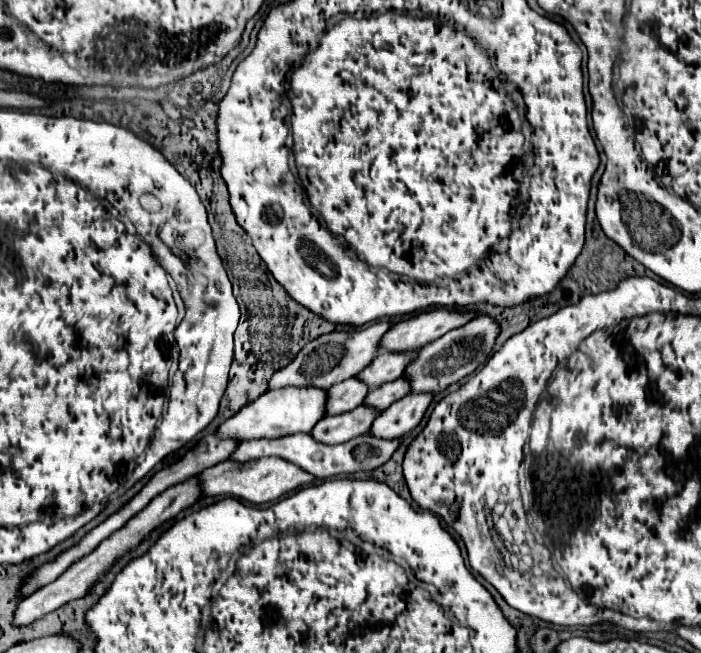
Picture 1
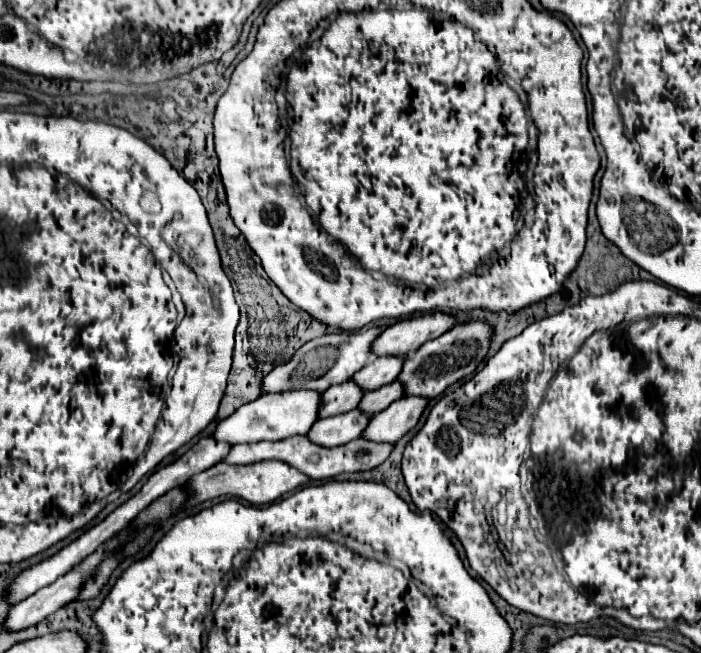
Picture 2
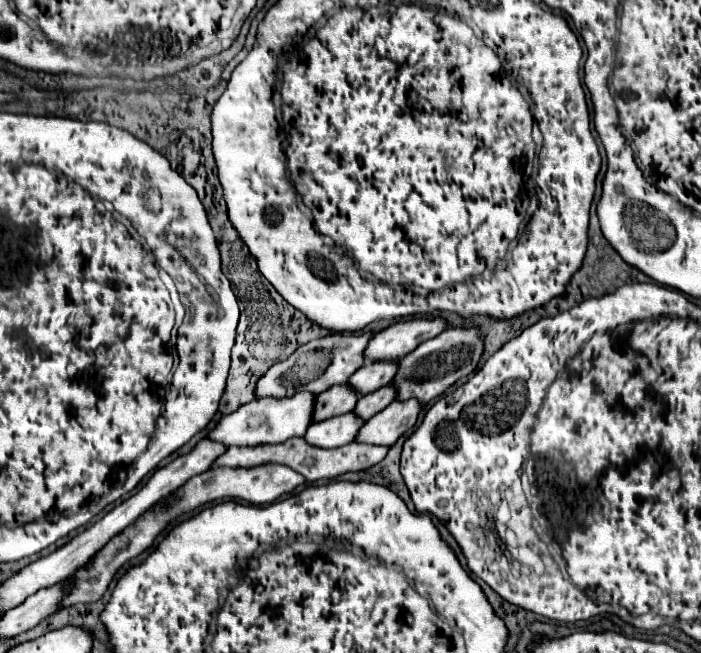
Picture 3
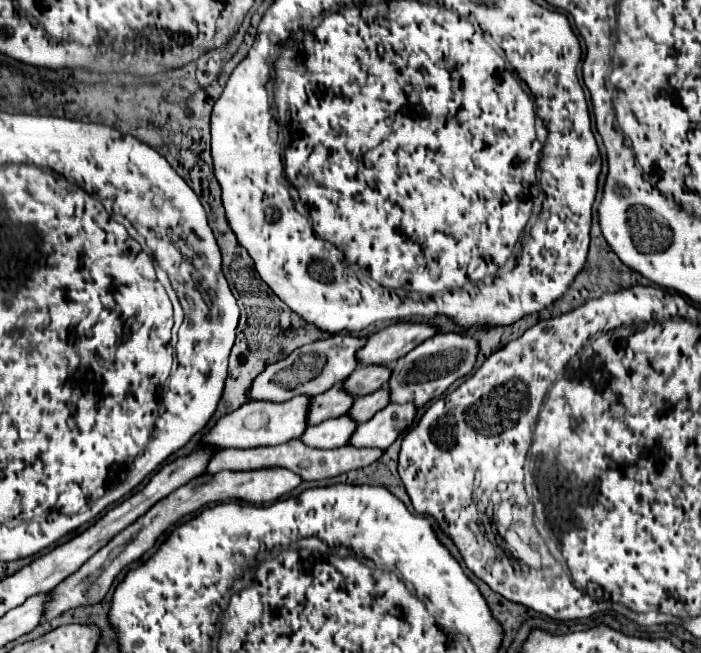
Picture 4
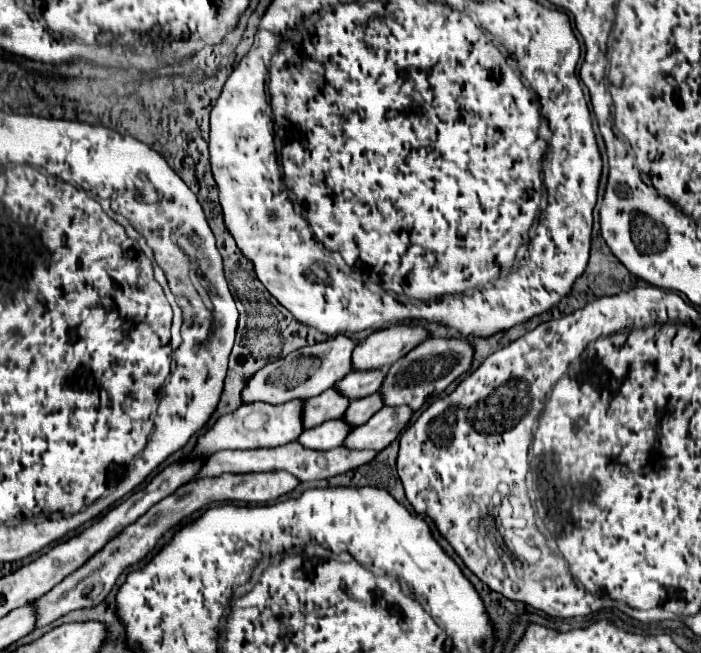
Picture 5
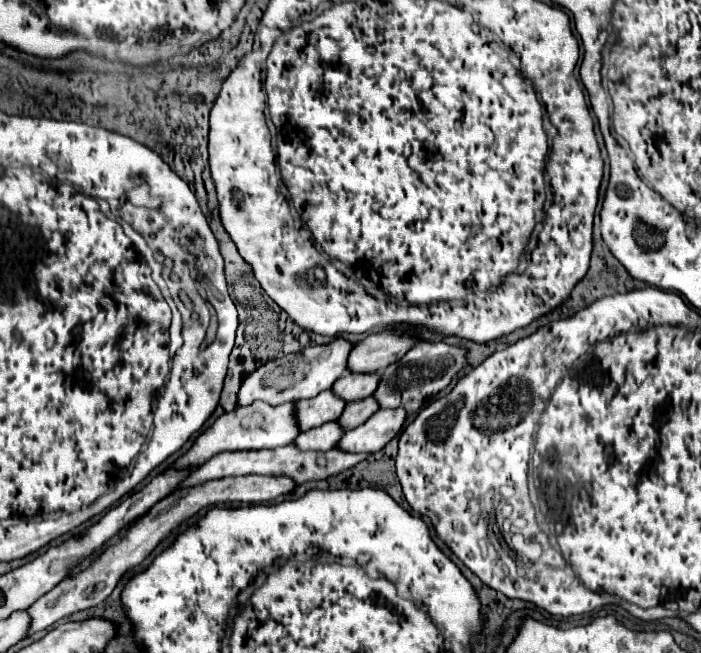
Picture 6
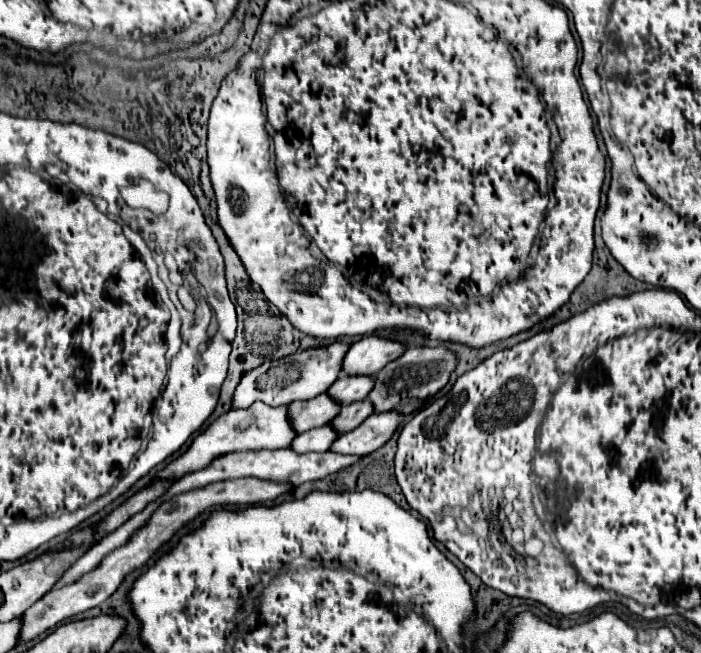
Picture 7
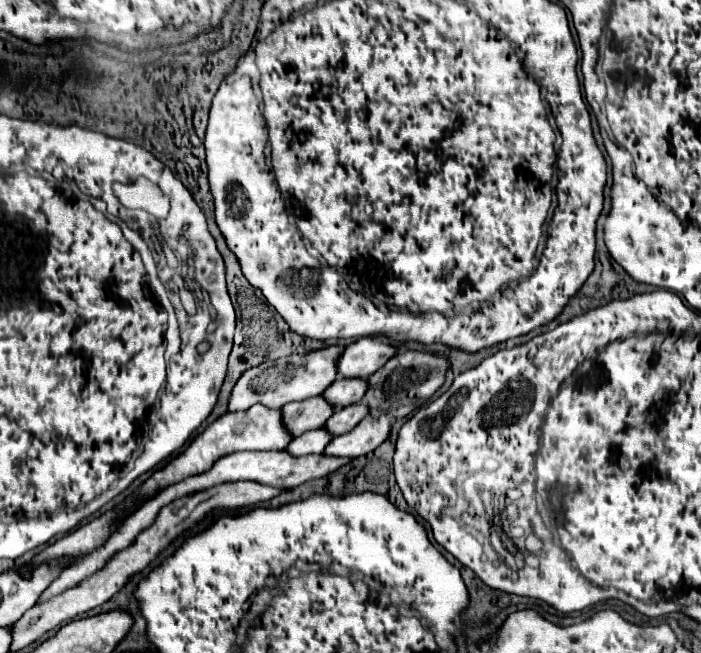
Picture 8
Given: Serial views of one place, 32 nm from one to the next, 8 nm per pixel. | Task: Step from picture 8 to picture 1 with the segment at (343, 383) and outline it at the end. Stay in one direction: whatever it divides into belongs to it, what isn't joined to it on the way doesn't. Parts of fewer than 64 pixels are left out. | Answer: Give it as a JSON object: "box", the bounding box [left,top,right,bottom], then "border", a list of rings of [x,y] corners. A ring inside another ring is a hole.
{"box":[360,352,414,388],"border":[[[380,352],[380,356],[376,356],[368,368],[364,368],[360,380],[368,380],[372,388],[378,388],[380,384],[400,378],[412,360],[414,354],[410,352]]]}

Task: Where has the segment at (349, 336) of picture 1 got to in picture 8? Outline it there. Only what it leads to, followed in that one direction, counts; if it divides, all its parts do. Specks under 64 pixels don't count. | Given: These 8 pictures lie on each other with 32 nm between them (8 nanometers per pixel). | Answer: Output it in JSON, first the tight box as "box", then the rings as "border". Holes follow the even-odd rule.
{"box":[228,344,344,412],"border":[[[334,344],[334,346],[326,346],[320,350],[306,352],[306,354],[292,354],[278,360],[266,360],[260,366],[246,370],[232,390],[228,410],[232,412],[248,410],[256,402],[268,408],[282,408],[288,402],[306,400],[306,398],[322,394],[328,388],[328,384],[332,384],[338,376],[338,360],[342,352],[344,352],[344,346]]]}

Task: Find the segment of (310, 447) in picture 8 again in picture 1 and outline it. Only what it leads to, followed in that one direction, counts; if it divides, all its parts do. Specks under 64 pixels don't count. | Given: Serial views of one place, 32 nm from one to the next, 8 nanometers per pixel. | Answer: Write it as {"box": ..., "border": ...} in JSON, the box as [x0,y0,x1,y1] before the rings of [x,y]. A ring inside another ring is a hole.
{"box":[310,404,380,444],"border":[[[360,404],[350,412],[324,416],[324,420],[320,420],[320,424],[316,424],[316,428],[310,434],[314,434],[316,440],[324,444],[340,444],[344,440],[352,440],[352,436],[366,434],[378,416],[380,416],[378,408]]]}

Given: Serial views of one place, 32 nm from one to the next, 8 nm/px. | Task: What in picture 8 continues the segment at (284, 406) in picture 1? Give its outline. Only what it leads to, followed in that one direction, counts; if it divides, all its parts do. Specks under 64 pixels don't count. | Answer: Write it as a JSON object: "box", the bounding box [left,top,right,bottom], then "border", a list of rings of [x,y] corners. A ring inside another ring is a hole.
{"box":[134,404,292,496],"border":[[[254,404],[248,410],[226,412],[216,422],[212,422],[202,434],[198,434],[180,456],[172,458],[162,470],[156,470],[134,496],[152,496],[158,490],[170,484],[176,484],[192,474],[206,472],[212,466],[212,462],[216,462],[220,456],[240,452],[240,450],[284,450],[290,444],[290,440],[292,440],[292,434],[282,420],[282,410]]]}

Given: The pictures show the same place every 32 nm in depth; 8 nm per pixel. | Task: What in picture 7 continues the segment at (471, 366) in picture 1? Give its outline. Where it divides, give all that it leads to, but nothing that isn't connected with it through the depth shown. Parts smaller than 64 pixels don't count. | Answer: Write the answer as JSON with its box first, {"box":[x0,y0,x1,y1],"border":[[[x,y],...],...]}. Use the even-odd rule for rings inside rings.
{"box":[368,346,458,414],"border":[[[414,346],[404,352],[398,360],[382,368],[380,374],[376,374],[376,388],[370,392],[368,400],[376,404],[376,412],[384,410],[402,410],[402,414],[412,414],[420,410],[432,396],[436,396],[438,390],[442,390],[452,372],[458,366],[458,354],[448,350],[446,346]]]}

